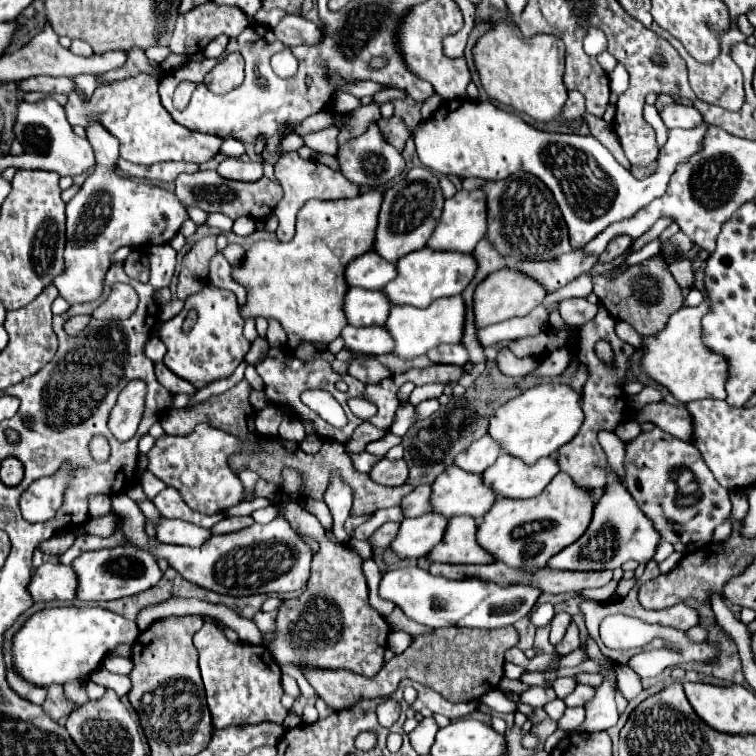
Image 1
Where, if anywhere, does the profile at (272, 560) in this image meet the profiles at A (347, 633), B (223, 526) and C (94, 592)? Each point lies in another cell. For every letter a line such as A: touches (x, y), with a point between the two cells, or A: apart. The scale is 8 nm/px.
A: touches (290, 526)
B: touches (234, 531)
C: touches (142, 549)

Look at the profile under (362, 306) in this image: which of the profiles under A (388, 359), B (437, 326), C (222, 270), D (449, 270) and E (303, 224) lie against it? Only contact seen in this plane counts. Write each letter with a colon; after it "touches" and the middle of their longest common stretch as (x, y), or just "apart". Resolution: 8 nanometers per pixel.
A: apart
B: touches (386, 316)
C: apart
D: touches (386, 298)
E: touches (342, 306)

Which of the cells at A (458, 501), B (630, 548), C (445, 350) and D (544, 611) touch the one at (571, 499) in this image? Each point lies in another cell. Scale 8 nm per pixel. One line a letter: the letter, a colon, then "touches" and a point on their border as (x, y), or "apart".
A: touches (487, 510)
B: touches (576, 539)
C: apart
D: apart

